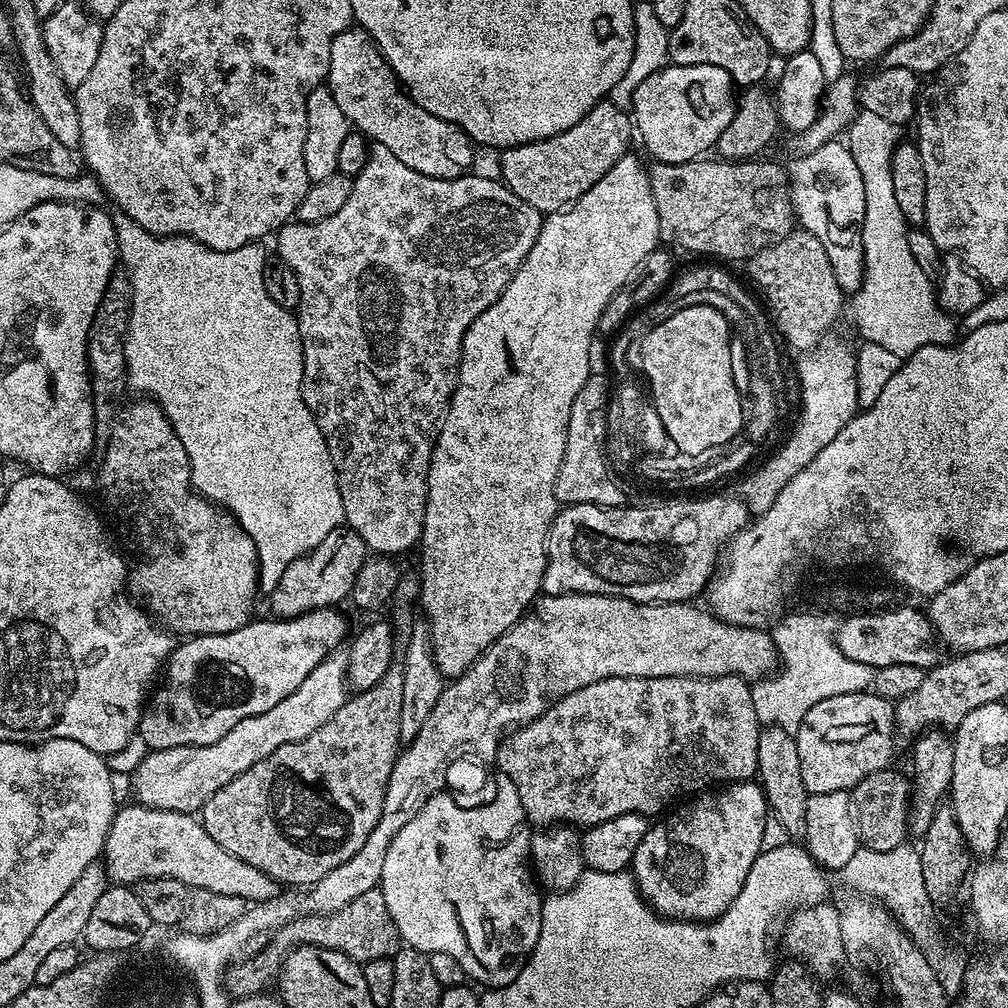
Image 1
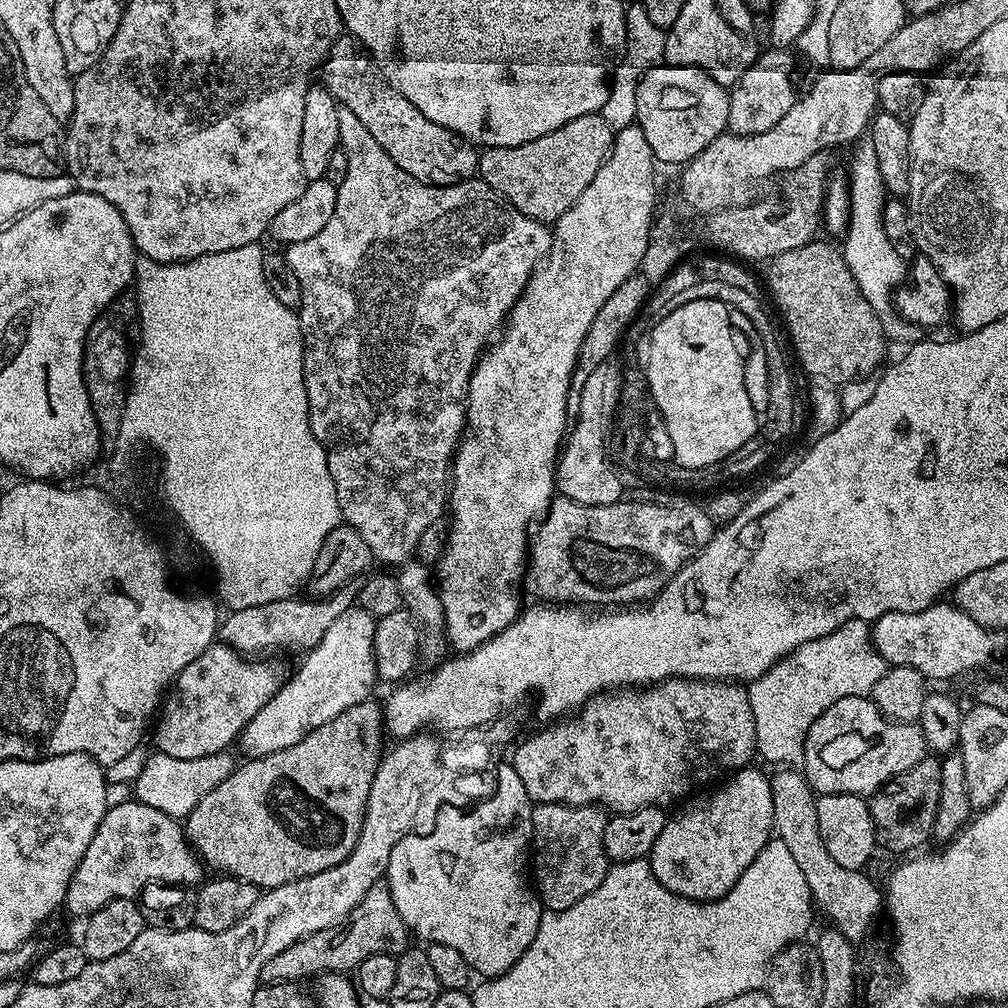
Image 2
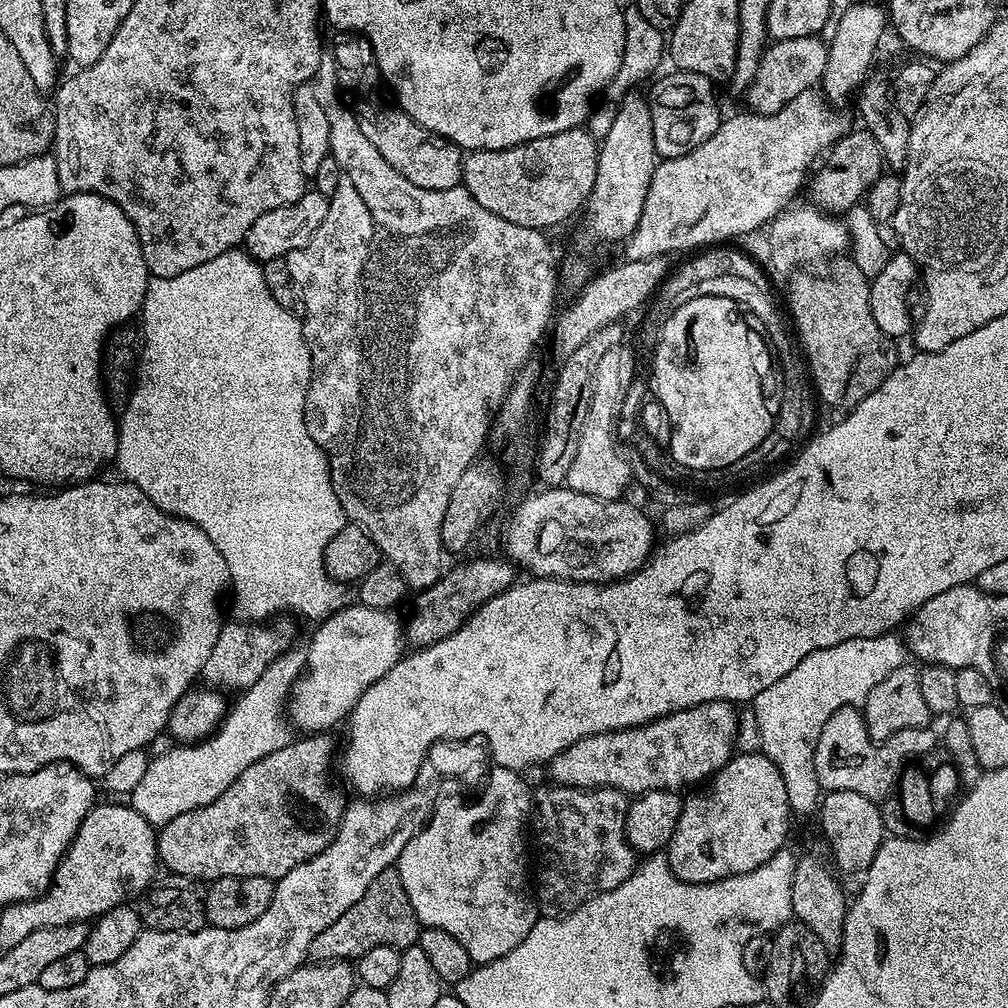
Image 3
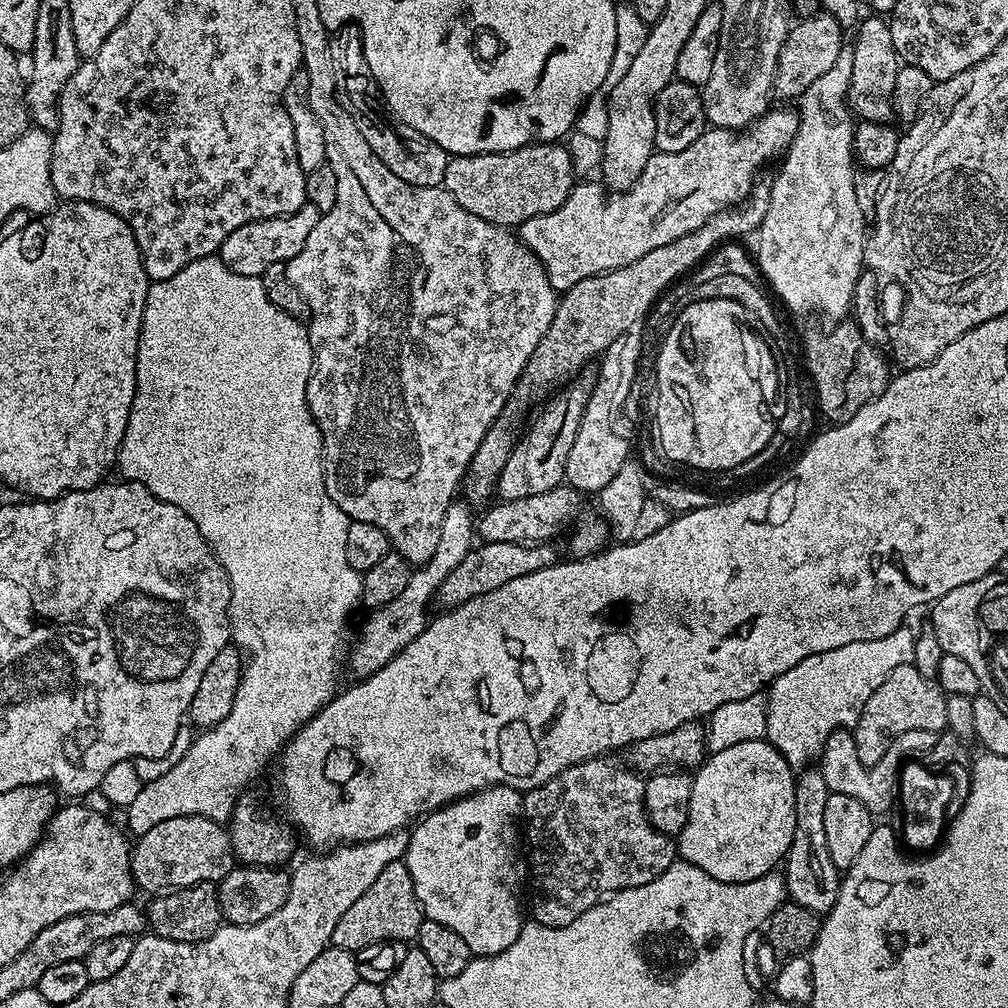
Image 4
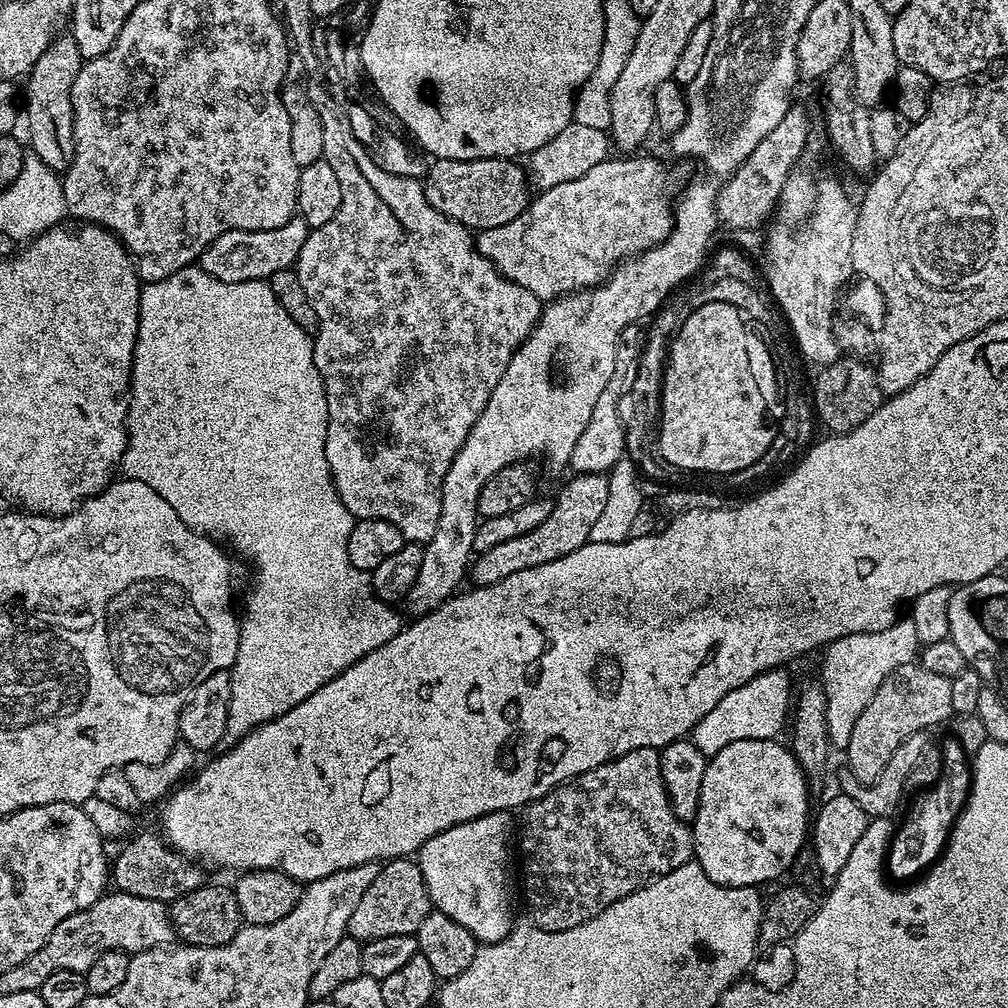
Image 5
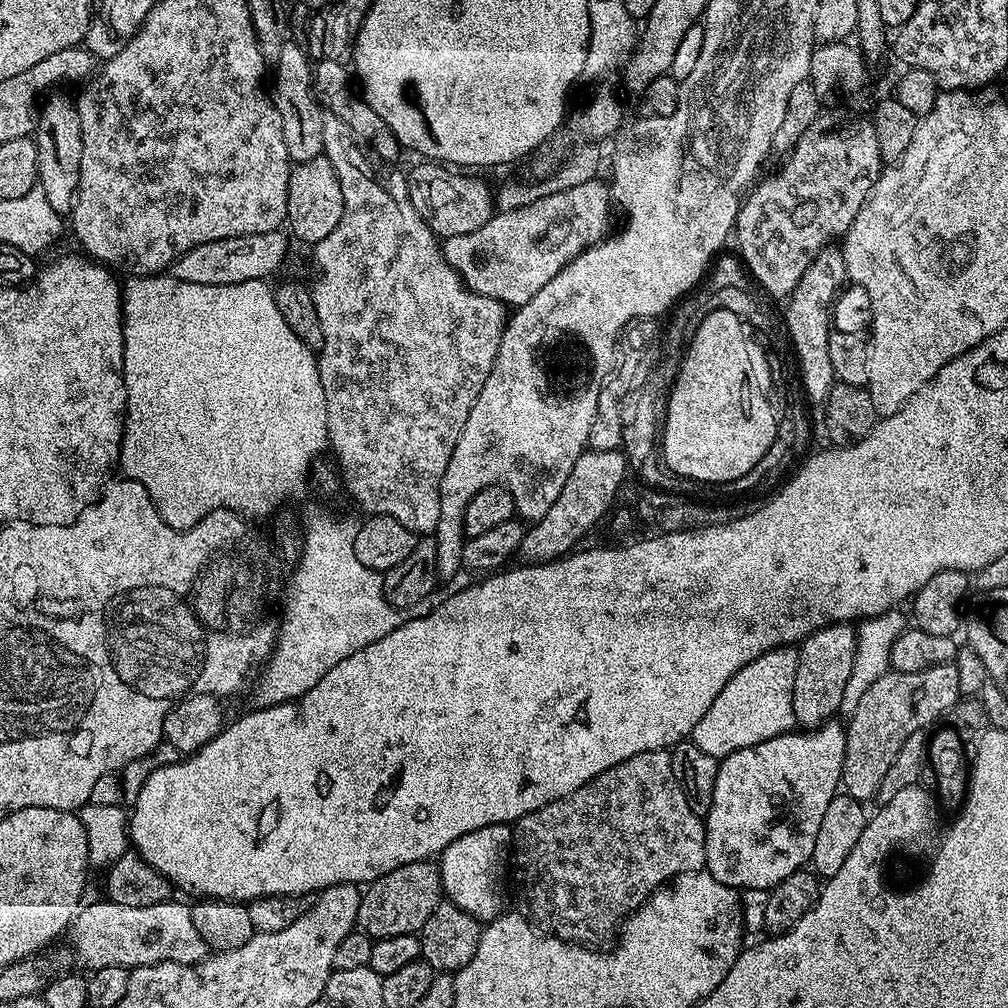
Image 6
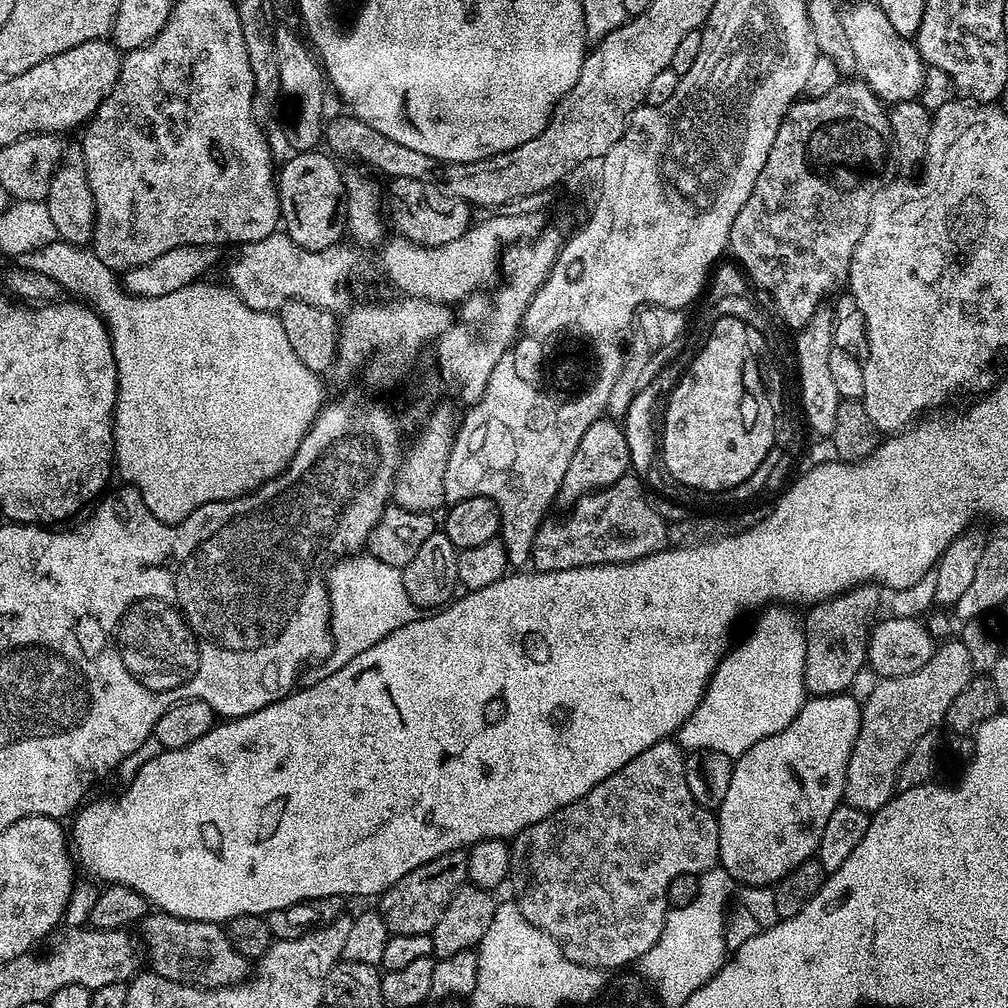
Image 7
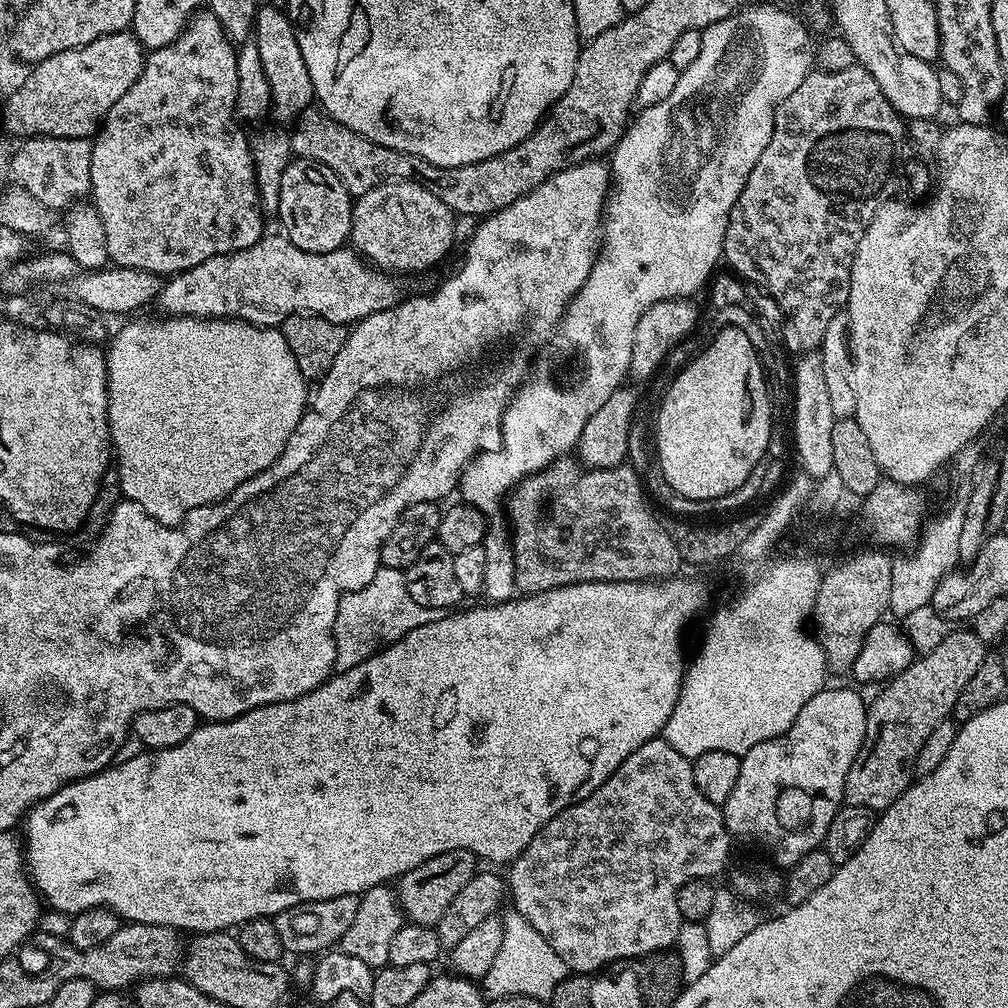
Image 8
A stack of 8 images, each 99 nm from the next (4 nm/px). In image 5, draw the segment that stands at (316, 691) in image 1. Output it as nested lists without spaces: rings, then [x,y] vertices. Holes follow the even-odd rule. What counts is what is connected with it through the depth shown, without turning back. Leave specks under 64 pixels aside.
[[[715,187],[686,189],[684,197],[682,192],[675,201],[672,235],[667,240],[617,264],[609,272],[607,279],[595,288],[585,288],[543,305],[531,334],[521,342],[516,353],[510,358],[478,422],[474,422],[450,470],[446,470],[440,495],[437,529],[434,530],[433,538],[423,545],[422,570],[402,601],[403,611],[408,611],[409,617],[419,618],[430,614],[449,597],[455,595],[463,585],[461,582],[467,577],[474,558],[473,540],[480,518],[477,510],[478,494],[486,482],[494,478],[494,474],[498,474],[498,470],[517,462],[531,461],[531,456],[536,456],[539,452],[544,452],[544,460],[552,468],[567,469],[571,465],[578,437],[582,435],[582,430],[586,430],[586,422],[590,422],[590,413],[602,395],[606,382],[610,382],[610,374],[614,374],[616,343],[624,327],[643,321],[643,316],[651,317],[677,288],[691,281],[701,271],[709,255],[708,243],[716,230],[718,231],[716,194]]]

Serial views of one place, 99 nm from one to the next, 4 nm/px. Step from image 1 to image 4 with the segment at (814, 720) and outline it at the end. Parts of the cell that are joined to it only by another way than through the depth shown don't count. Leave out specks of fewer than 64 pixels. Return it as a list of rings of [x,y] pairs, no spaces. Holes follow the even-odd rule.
[[[837,730],[828,736],[823,751],[818,756],[818,767],[822,778],[826,778],[829,793],[846,794],[849,798],[858,798],[862,806],[873,814],[888,812],[898,800],[897,784],[900,780],[900,767],[909,758],[915,757],[915,752],[927,754],[930,746],[934,746],[938,733],[934,730],[910,730],[902,734],[888,748],[882,766],[868,768],[858,758],[856,738],[851,731]]]

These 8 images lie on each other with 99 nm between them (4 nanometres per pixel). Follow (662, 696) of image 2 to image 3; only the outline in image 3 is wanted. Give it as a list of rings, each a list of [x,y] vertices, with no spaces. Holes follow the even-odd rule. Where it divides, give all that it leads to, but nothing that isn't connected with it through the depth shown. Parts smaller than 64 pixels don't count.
[[[715,700],[714,702],[702,702],[693,708],[671,712],[669,716],[660,716],[656,720],[651,720],[649,724],[640,724],[636,728],[624,728],[620,732],[604,732],[600,736],[588,736],[585,740],[574,742],[566,750],[562,750],[553,760],[548,761],[546,771],[549,772],[551,783],[565,784],[571,788],[617,788],[619,792],[625,794],[639,794],[641,792],[653,792],[659,788],[669,790],[684,790],[687,784],[699,785],[716,775],[717,770],[726,766],[726,762],[731,760],[736,752],[736,730],[738,727],[738,712],[729,701]]]

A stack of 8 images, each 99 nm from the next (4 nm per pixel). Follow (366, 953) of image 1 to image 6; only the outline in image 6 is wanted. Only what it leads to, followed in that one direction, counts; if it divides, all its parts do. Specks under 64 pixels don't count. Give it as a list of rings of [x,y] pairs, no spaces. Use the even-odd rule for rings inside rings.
[[[432,860],[403,864],[398,866],[398,870],[390,870],[390,874],[373,880],[363,889],[356,923],[359,931],[373,940],[394,938],[398,934],[416,934],[422,926],[426,926],[426,918],[434,914],[443,896],[440,870]]]

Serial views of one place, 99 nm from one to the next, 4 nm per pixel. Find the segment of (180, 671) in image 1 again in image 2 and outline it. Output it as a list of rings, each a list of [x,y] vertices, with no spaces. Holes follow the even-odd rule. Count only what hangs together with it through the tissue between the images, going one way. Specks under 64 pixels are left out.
[[[223,642],[213,643],[212,647],[207,648],[186,670],[182,670],[172,681],[170,691],[163,701],[162,707],[158,712],[156,724],[156,745],[155,751],[162,754],[170,754],[170,758],[206,758],[210,754],[218,754],[231,749],[232,743],[237,743],[238,737],[243,733],[244,727],[274,698],[274,694],[286,679],[286,671],[280,664],[271,664],[268,658],[249,658],[228,647]]]

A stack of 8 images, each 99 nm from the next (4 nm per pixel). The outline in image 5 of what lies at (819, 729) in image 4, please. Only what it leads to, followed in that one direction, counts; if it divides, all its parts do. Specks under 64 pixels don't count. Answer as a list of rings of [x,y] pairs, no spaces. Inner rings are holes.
[[[901,618],[886,630],[846,635],[827,645],[820,682],[828,700],[828,740],[835,749],[847,749],[854,724],[874,696],[874,691],[898,666],[913,663],[919,655],[919,649],[918,634],[911,618]]]

